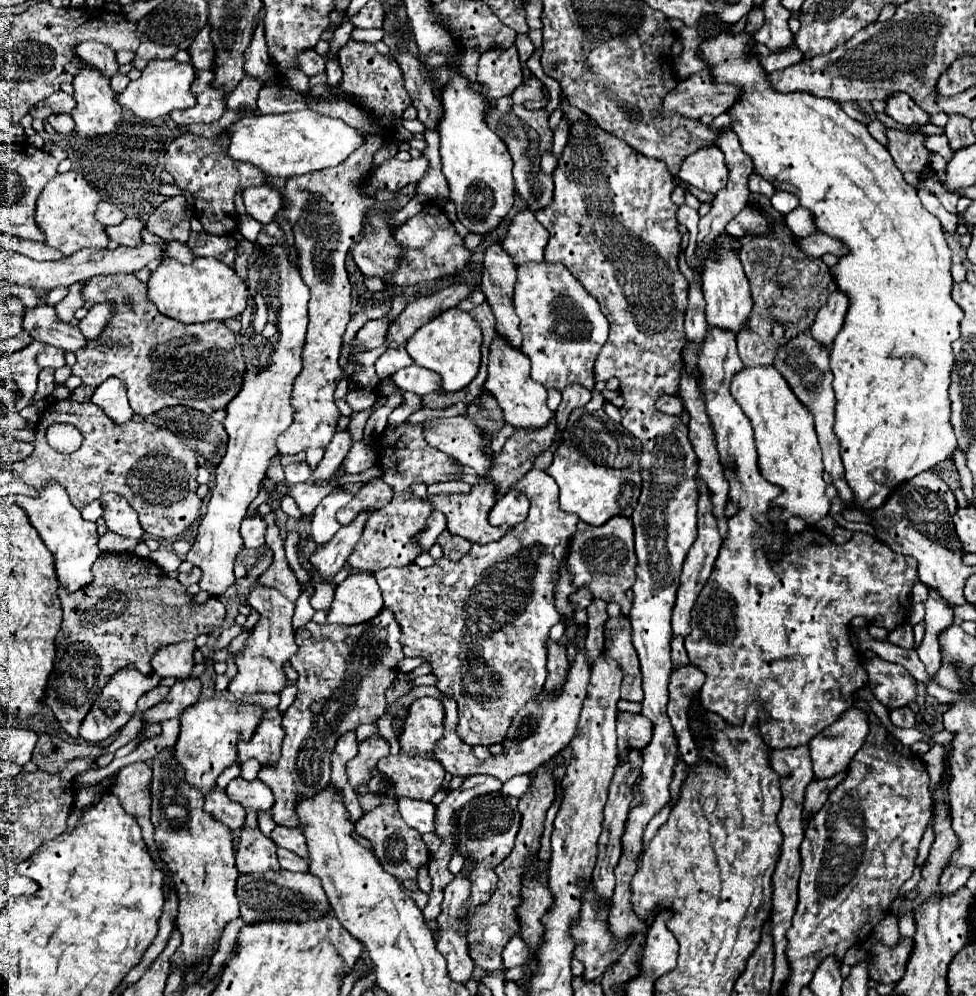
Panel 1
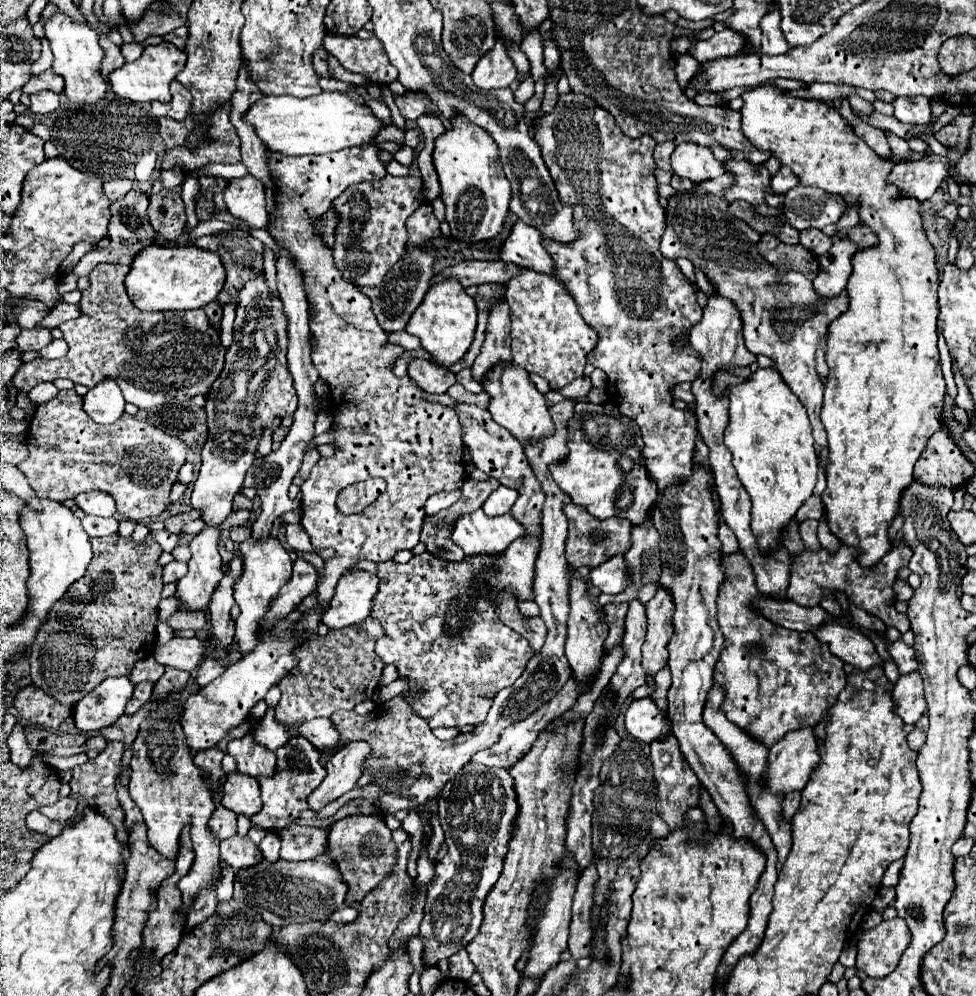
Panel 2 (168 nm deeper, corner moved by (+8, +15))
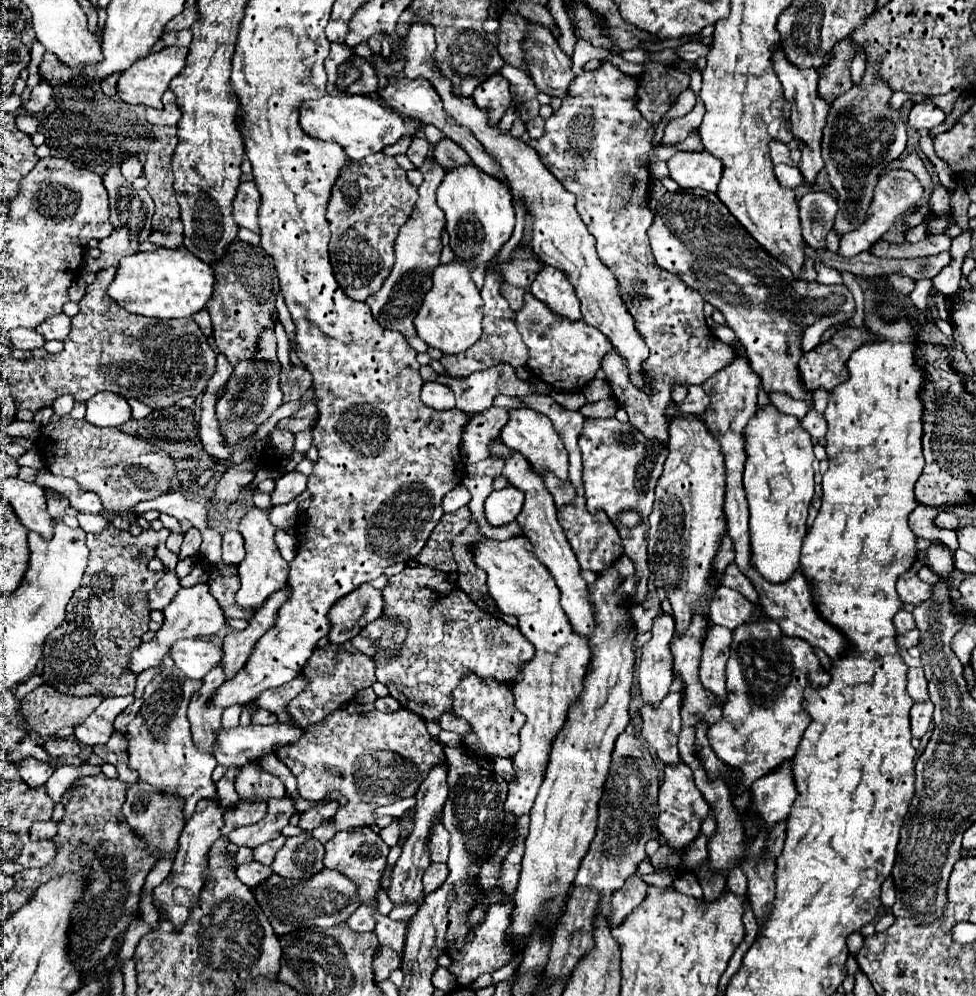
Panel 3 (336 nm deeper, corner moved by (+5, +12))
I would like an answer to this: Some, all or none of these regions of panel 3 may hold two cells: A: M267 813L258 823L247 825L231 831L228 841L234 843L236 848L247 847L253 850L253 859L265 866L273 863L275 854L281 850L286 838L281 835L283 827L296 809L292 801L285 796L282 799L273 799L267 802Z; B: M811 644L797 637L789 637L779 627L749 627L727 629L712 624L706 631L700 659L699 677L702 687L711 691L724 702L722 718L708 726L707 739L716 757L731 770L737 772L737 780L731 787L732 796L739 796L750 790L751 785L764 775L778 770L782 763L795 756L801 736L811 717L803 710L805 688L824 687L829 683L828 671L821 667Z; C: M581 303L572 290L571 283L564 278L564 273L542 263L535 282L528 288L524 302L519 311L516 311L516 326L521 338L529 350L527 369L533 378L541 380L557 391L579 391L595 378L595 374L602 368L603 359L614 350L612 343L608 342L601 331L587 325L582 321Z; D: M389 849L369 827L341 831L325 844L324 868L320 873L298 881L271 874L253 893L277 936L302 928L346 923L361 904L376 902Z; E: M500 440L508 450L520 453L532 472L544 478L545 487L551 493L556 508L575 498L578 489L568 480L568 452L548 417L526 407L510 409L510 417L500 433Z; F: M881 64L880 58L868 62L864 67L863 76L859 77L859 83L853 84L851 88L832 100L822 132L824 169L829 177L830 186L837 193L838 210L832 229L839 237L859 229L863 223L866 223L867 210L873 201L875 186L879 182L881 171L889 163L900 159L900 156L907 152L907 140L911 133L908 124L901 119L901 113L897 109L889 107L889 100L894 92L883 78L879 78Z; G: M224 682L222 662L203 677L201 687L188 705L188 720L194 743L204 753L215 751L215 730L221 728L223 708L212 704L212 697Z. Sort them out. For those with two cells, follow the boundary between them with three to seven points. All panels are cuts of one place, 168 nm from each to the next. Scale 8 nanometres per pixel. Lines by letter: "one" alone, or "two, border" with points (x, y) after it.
A: two, border (280, 835), (259, 844), (254, 850)
B: two, border (732, 630), (732, 640), (725, 665), (726, 696), (724, 702)
C: two, border (528, 292), (557, 314), (572, 321), (581, 320)
D: two, border (324, 868), (338, 870), (348, 878), (354, 879), (357, 882), (357, 896), (362, 903)
E: two, border (542, 476), (545, 473), (551, 473), (560, 480), (567, 480)
F: one
G: one

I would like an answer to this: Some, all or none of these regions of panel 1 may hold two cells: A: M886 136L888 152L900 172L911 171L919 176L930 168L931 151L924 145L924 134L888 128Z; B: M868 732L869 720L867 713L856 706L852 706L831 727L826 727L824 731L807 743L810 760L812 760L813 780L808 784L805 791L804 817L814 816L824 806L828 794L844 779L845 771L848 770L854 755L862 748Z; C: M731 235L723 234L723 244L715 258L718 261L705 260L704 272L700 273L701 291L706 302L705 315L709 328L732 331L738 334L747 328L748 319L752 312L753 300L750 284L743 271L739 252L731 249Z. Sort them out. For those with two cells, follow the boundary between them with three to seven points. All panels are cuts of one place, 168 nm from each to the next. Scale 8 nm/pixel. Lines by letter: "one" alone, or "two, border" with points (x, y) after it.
A: one
B: two, border (844, 772), (842, 771), (828, 778), (813, 780)
C: one

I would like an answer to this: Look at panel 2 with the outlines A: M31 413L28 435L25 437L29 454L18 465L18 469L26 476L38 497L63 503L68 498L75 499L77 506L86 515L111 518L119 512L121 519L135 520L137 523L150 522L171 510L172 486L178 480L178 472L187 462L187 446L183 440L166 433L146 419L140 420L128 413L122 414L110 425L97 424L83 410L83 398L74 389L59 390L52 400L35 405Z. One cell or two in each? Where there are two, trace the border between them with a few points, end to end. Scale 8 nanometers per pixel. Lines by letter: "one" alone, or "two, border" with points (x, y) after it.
A: two, border (75, 499), (82, 492), (90, 489), (105, 491), (115, 500), (118, 511)

